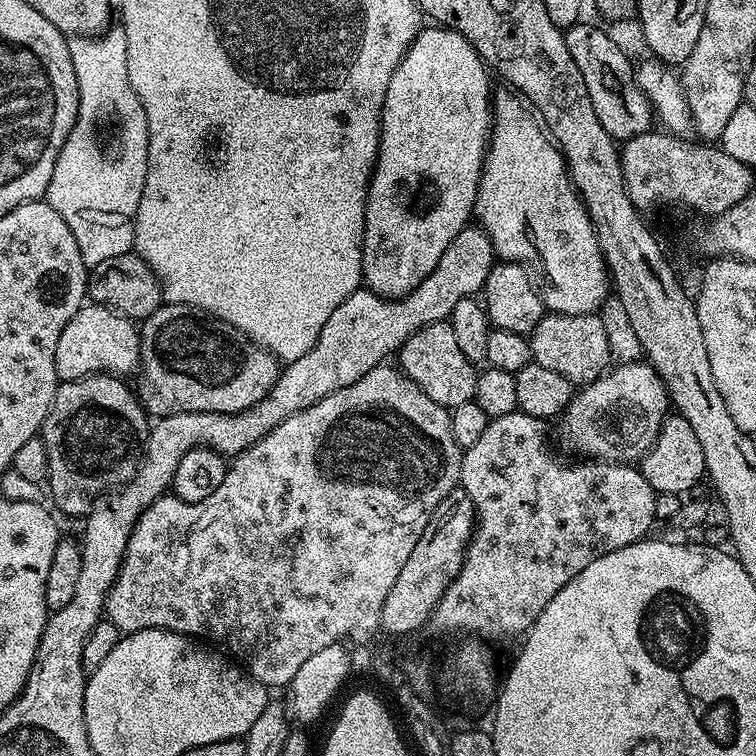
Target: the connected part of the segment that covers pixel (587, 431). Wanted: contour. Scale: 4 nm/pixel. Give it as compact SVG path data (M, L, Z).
M651 364L616 366L609 367L594 383L583 385L564 409L559 423L569 446L577 448L581 457L635 465L654 446L670 415L670 401L664 383Z

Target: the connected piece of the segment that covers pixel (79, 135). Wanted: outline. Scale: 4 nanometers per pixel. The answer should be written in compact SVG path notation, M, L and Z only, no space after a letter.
M112 26L98 36L69 39L68 49L74 62L74 74L78 78L78 114L58 154L58 162L54 162L46 202L62 214L62 222L70 226L74 242L78 242L78 250L82 250L82 262L91 266L106 262L106 258L118 258L118 254L133 251L134 221L138 202L142 198L142 186L146 186L148 127L146 110L138 94L134 94L134 86L130 86L123 27Z

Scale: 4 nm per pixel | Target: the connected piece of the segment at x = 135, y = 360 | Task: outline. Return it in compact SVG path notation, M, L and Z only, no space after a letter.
M85 303L84 307L66 322L62 338L58 338L58 350L54 350L56 379L81 380L95 372L113 374L135 373L140 366L140 334L137 325L126 316L113 312L102 304Z

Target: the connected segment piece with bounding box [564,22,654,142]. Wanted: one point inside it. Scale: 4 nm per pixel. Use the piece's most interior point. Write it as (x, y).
(610, 78)

